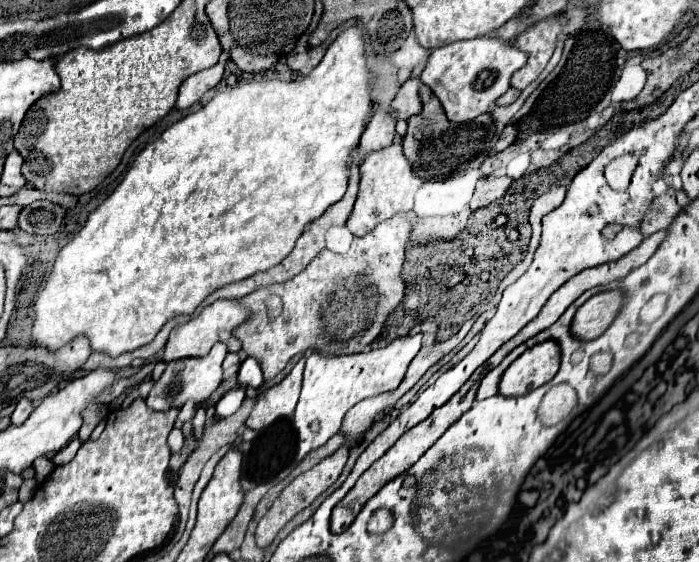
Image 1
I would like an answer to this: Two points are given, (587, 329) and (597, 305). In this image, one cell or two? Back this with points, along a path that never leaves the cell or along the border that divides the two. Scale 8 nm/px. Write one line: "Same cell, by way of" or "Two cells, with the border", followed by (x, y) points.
Same cell, by way of (582, 324)

